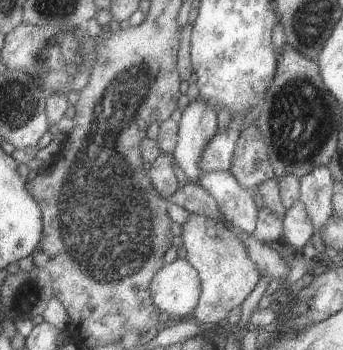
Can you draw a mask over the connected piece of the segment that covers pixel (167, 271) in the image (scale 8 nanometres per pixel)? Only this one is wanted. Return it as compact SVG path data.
M175 258L155 272L149 291L159 312L185 319L197 305L200 277L186 258Z

